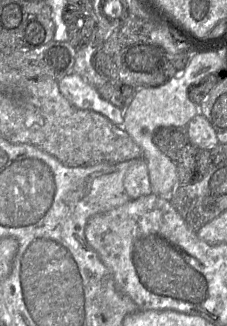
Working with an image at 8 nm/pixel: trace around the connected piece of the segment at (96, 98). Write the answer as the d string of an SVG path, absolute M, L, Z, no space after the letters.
M71 73L58 81L62 95L78 109L92 110L121 126L124 120L123 110L106 101L98 89L90 85L80 75Z

